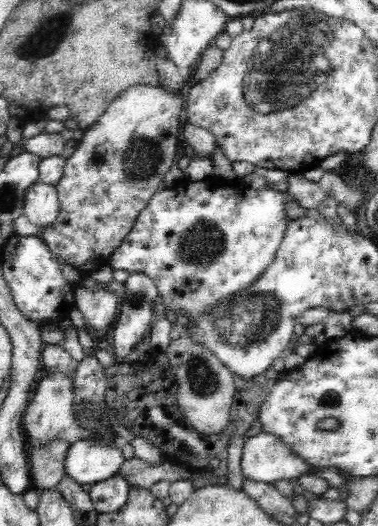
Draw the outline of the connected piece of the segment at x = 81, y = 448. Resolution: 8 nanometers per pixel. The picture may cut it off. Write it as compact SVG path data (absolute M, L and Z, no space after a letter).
M82 439L69 444L64 460L64 475L81 486L118 474L125 461L120 447L106 446L102 442L94 442L90 439Z

